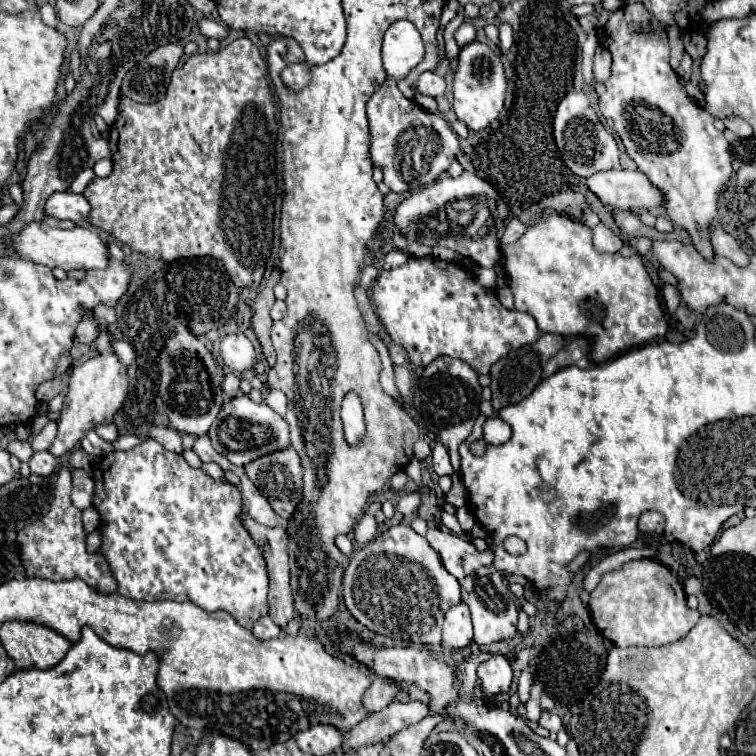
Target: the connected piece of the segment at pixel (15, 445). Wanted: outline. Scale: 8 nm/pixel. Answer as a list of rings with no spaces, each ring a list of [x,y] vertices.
[[[10,441],[10,445],[8,445],[8,453],[12,453],[12,455],[16,455],[20,461],[30,461],[30,457],[32,457],[32,447],[30,447],[30,443],[28,441]]]

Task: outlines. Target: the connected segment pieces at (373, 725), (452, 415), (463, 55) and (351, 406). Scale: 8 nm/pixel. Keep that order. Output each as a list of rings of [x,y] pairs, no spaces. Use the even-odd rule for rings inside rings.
[[[394,701],[378,713],[372,713],[368,719],[358,723],[348,735],[344,747],[360,747],[368,743],[378,743],[386,737],[392,737],[408,725],[420,723],[430,715],[430,707],[424,701]]]
[[[452,357],[434,359],[428,367],[424,367],[420,383],[416,383],[414,407],[418,411],[418,417],[416,417],[418,425],[432,439],[440,439],[444,443],[444,447],[450,453],[454,473],[460,473],[458,447],[472,433],[472,425],[480,415],[480,409],[478,409],[480,393],[482,393],[482,387],[478,385],[476,371],[468,363]],[[418,399],[420,399],[420,409],[418,409]]]
[[[480,41],[464,45],[458,57],[458,71],[454,73],[454,111],[458,119],[464,121],[472,131],[488,127],[504,109],[504,93],[506,75],[500,53]]]
[[[348,393],[342,401],[342,425],[348,445],[358,445],[364,439],[364,407],[356,393]]]

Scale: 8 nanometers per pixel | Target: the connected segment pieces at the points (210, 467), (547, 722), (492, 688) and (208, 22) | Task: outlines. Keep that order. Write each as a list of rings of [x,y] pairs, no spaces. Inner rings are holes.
[[[204,463],[204,465],[202,465],[202,469],[204,469],[204,473],[206,473],[206,475],[210,475],[214,481],[220,481],[220,483],[224,483],[224,481],[226,481],[224,471],[222,471],[222,467],[220,467],[218,463]]]
[[[544,711],[544,713],[542,713],[542,717],[540,717],[540,727],[546,727],[548,731],[558,733],[558,731],[564,727],[564,721],[562,721],[562,717],[558,717],[558,715],[554,715],[554,713]]]
[[[496,653],[488,661],[482,661],[478,665],[478,683],[490,695],[508,691],[508,687],[512,683],[510,659],[506,655],[502,655],[502,653]]]
[[[202,17],[202,19],[198,21],[198,29],[200,29],[200,33],[202,33],[204,37],[224,39],[224,37],[228,35],[228,29],[226,29],[222,23],[218,23],[218,21],[210,19],[210,17]]]

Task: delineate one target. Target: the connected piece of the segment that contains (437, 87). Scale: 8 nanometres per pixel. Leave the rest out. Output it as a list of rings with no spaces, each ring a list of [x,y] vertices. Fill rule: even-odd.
[[[426,71],[418,77],[418,91],[422,95],[428,95],[428,97],[442,97],[444,95],[444,89],[446,89],[446,83],[444,83],[444,77],[432,73],[432,71]]]

